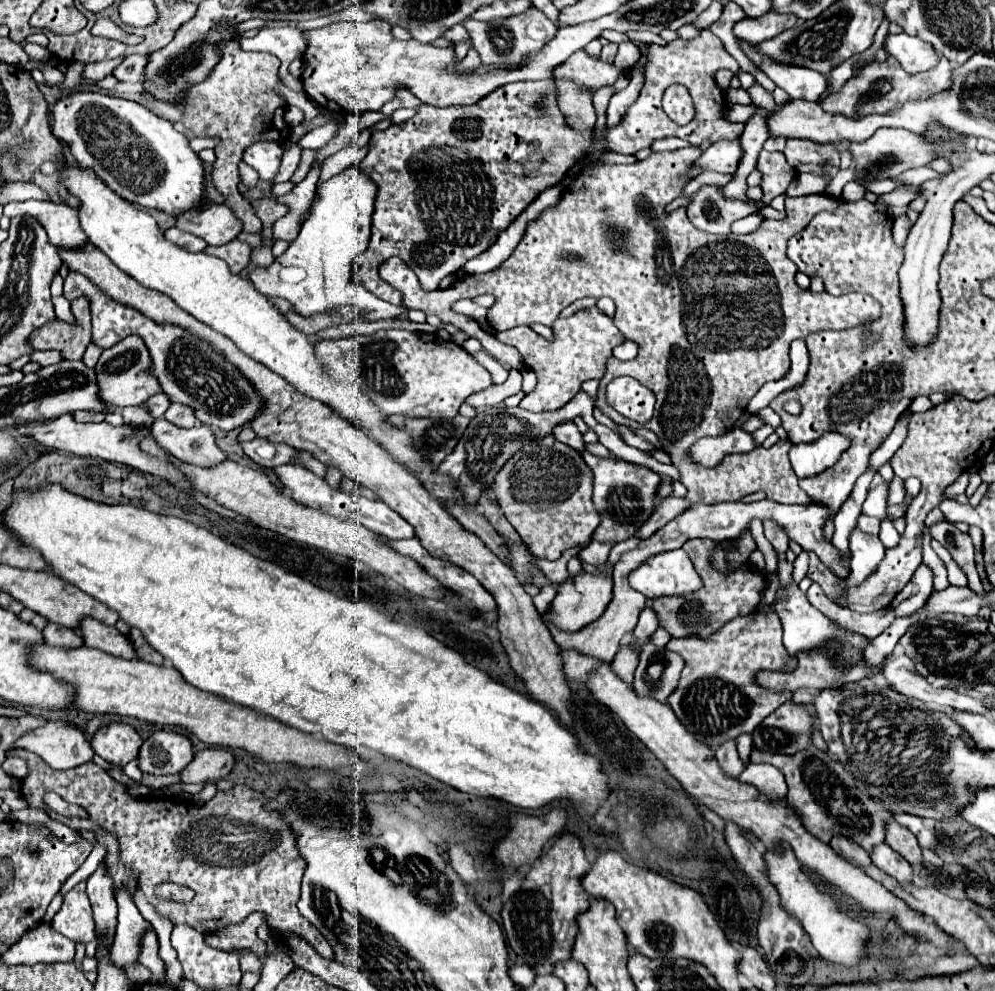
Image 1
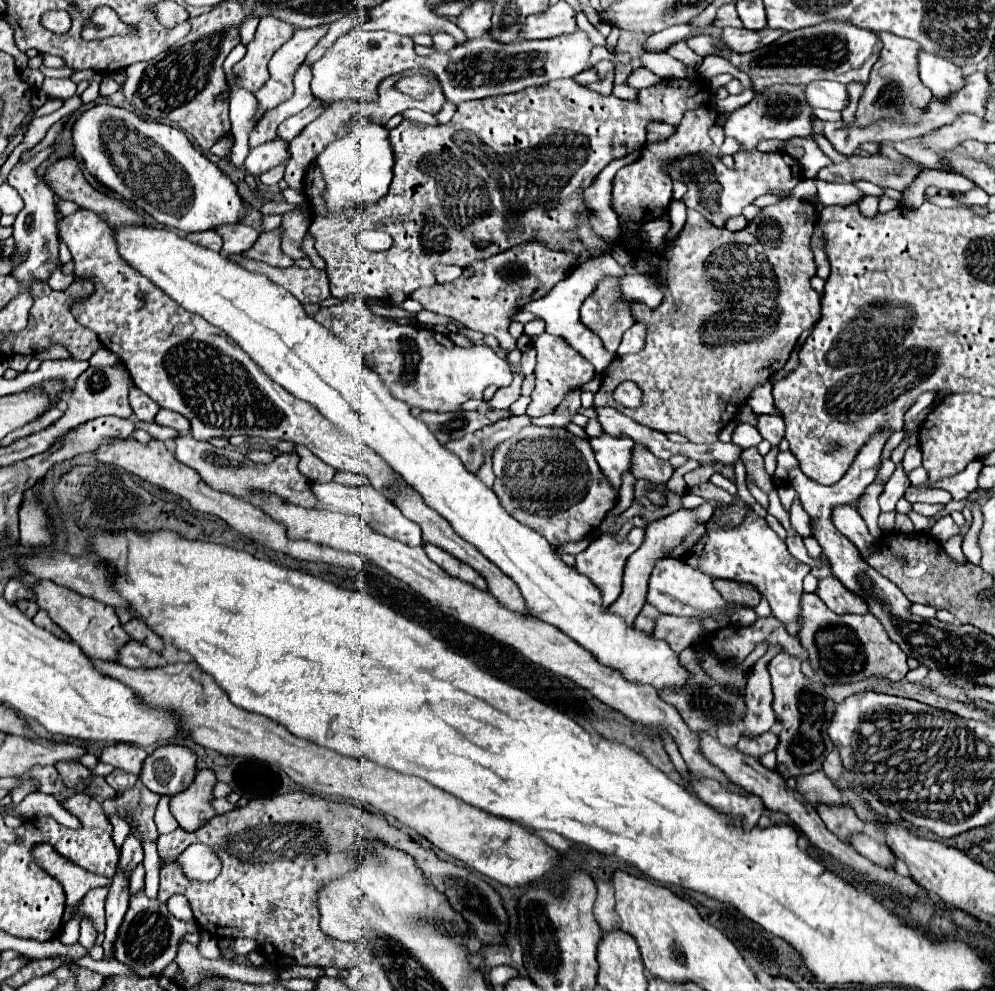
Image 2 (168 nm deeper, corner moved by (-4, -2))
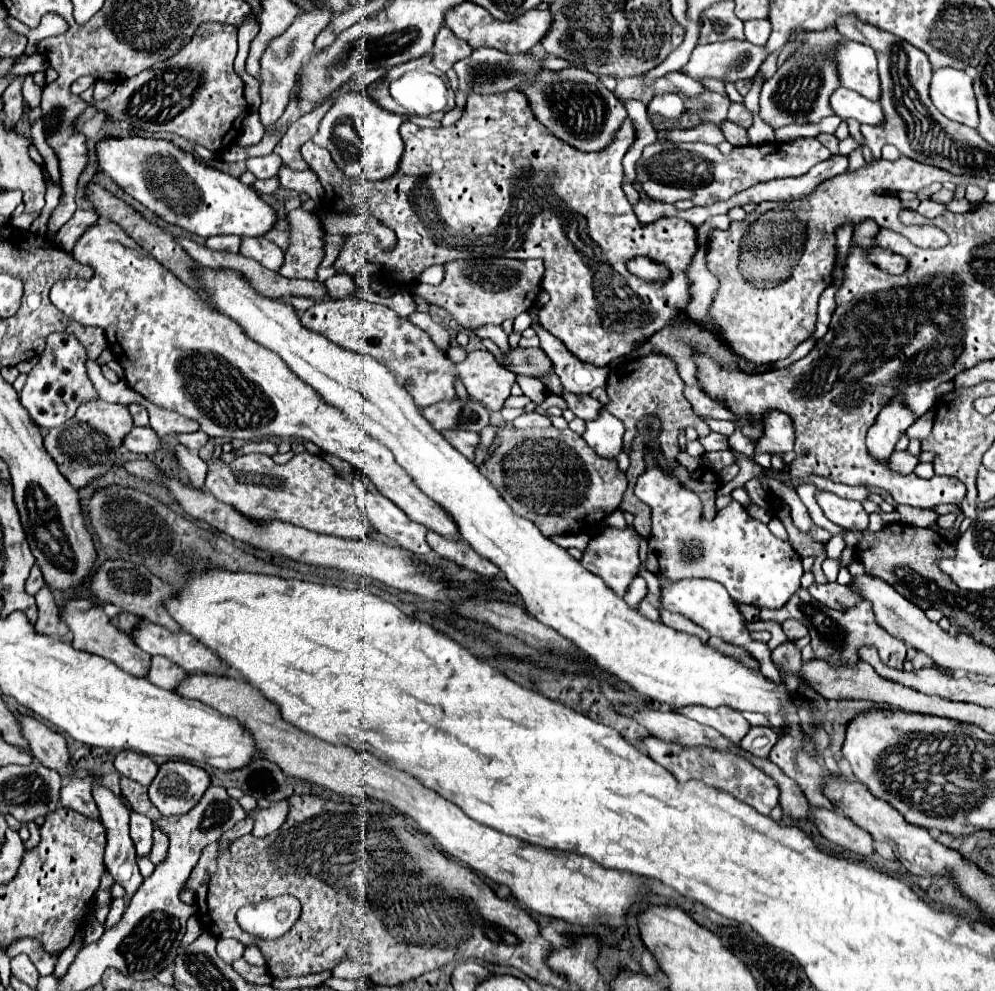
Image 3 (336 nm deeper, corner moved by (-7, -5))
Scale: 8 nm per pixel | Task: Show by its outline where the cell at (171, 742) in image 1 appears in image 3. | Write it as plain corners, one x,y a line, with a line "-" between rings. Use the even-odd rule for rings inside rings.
168,761
160,765
150,785
150,801
166,817
188,813
210,787
210,775
186,761

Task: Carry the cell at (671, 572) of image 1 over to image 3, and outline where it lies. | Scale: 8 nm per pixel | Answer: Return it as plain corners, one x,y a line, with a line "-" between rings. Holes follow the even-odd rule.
682,579
682,581
676,581
676,583
666,581
666,583
662,583
662,605
664,605
664,609
668,609
672,613
680,613
680,615
688,617
690,621
694,621
696,625
706,629
710,635
722,637
724,641
728,641
732,645
744,647
752,657
756,657
760,661
762,673
768,679
774,679
774,681
782,679
780,671
776,671
776,667
770,659
772,651
768,649
766,643
756,641
756,639
750,637
750,631
746,627
746,621
744,621
742,613
738,611
736,603
732,601
728,591
720,583
710,581
710,579

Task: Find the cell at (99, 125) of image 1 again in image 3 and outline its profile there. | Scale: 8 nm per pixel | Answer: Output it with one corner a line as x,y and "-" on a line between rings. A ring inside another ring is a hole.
124,137
98,143
102,173
114,179
128,195
160,215
166,223
178,225
204,239
214,235
264,237
276,223
276,211
240,179
202,165
192,153
174,147
164,139

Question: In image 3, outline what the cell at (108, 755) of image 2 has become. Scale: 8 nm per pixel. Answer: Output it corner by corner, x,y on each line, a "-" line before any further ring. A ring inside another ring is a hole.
120,751
116,755
114,767
120,775
124,775
132,781
138,781
140,785
146,785
146,787
152,783
152,779
156,777
156,771
158,771
158,765
148,755
134,753
134,751

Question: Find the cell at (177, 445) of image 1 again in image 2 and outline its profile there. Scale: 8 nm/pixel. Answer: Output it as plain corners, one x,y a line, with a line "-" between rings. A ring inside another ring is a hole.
179,434
173,438
175,444
175,456
179,462
187,464
189,468
197,470
199,476
215,490
225,490
229,494
249,498
251,488
263,488
267,492
275,492
283,500
303,506
303,508
315,508
317,498
311,492
311,482
297,470
299,456
293,454
279,454
271,464
253,464
245,454
233,450
233,448
215,448
209,442
195,440
191,434

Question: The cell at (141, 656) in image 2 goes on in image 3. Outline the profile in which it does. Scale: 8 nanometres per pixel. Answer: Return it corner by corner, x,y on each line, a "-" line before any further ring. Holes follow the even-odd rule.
152,657
152,667
148,673
148,679
162,687
162,689
176,689
178,683
182,683
188,677
188,673
178,667
176,663
172,663
166,657

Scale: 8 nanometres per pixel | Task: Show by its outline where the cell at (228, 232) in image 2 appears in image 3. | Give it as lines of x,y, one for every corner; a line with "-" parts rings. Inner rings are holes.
242,237
240,255
256,259
270,271
278,271
284,263
284,251
264,237

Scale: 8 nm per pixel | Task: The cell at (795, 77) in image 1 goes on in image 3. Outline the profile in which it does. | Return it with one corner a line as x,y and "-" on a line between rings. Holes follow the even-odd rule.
840,87
830,97
830,103
832,103
832,109
836,111
836,115
840,119
852,117
852,119
856,119
860,123
884,125
884,113
880,109
880,103
864,99
856,91
848,91
846,87

